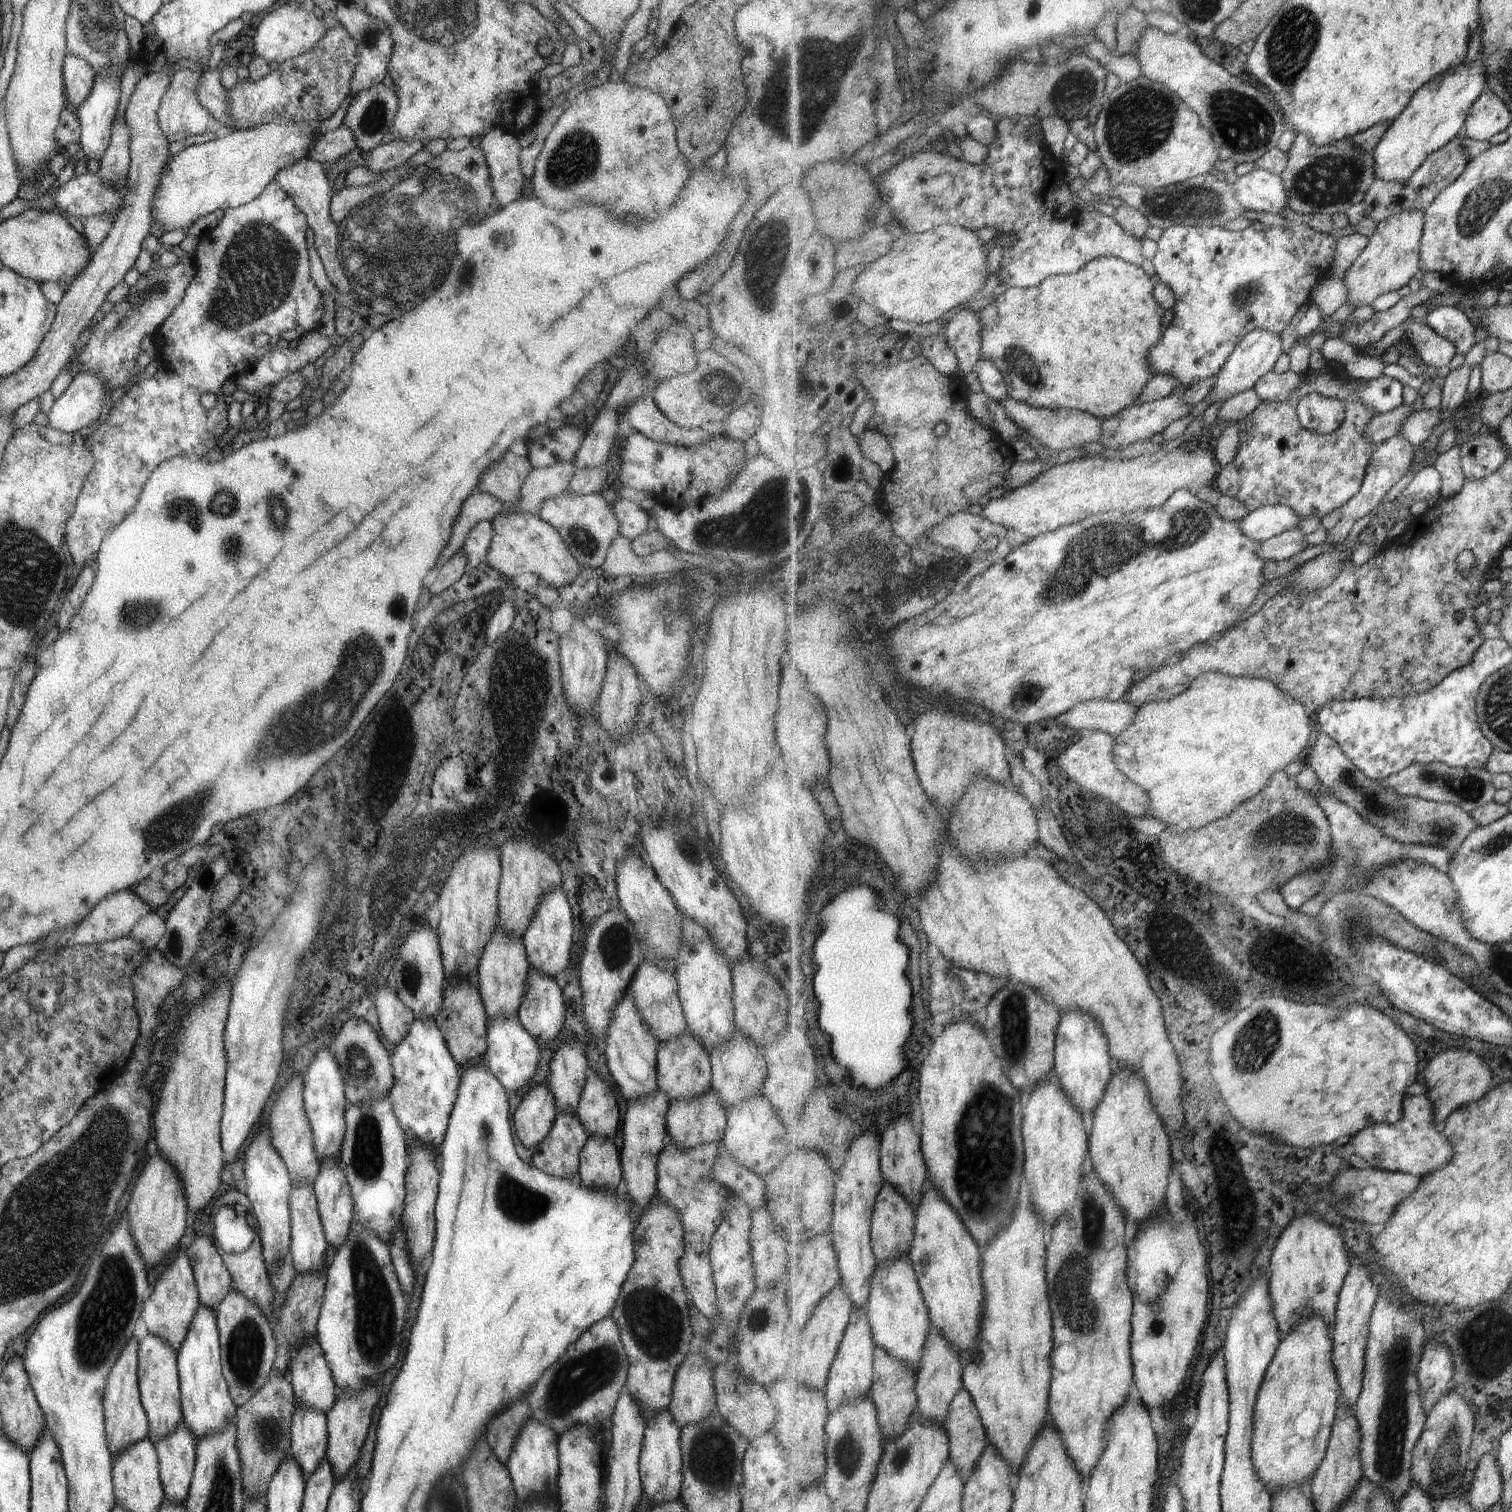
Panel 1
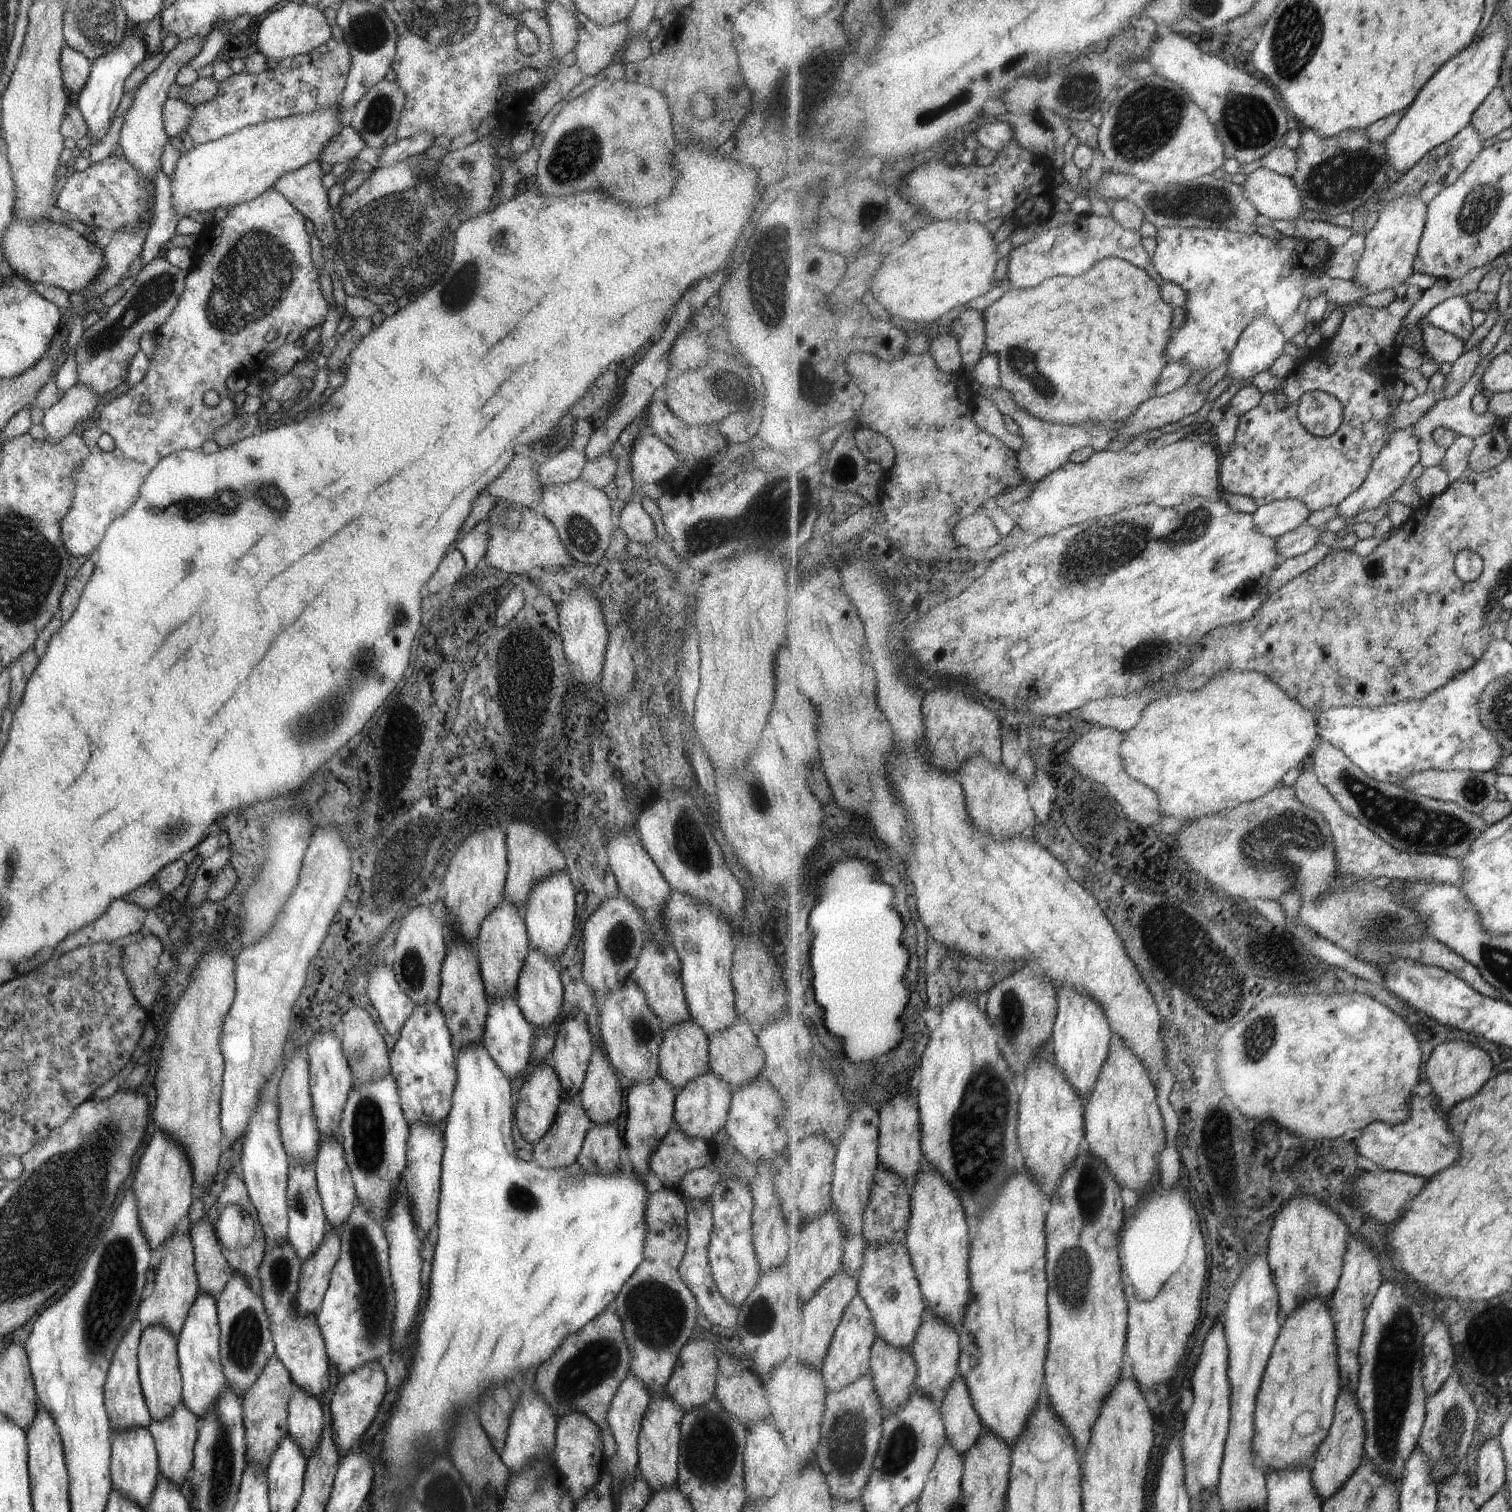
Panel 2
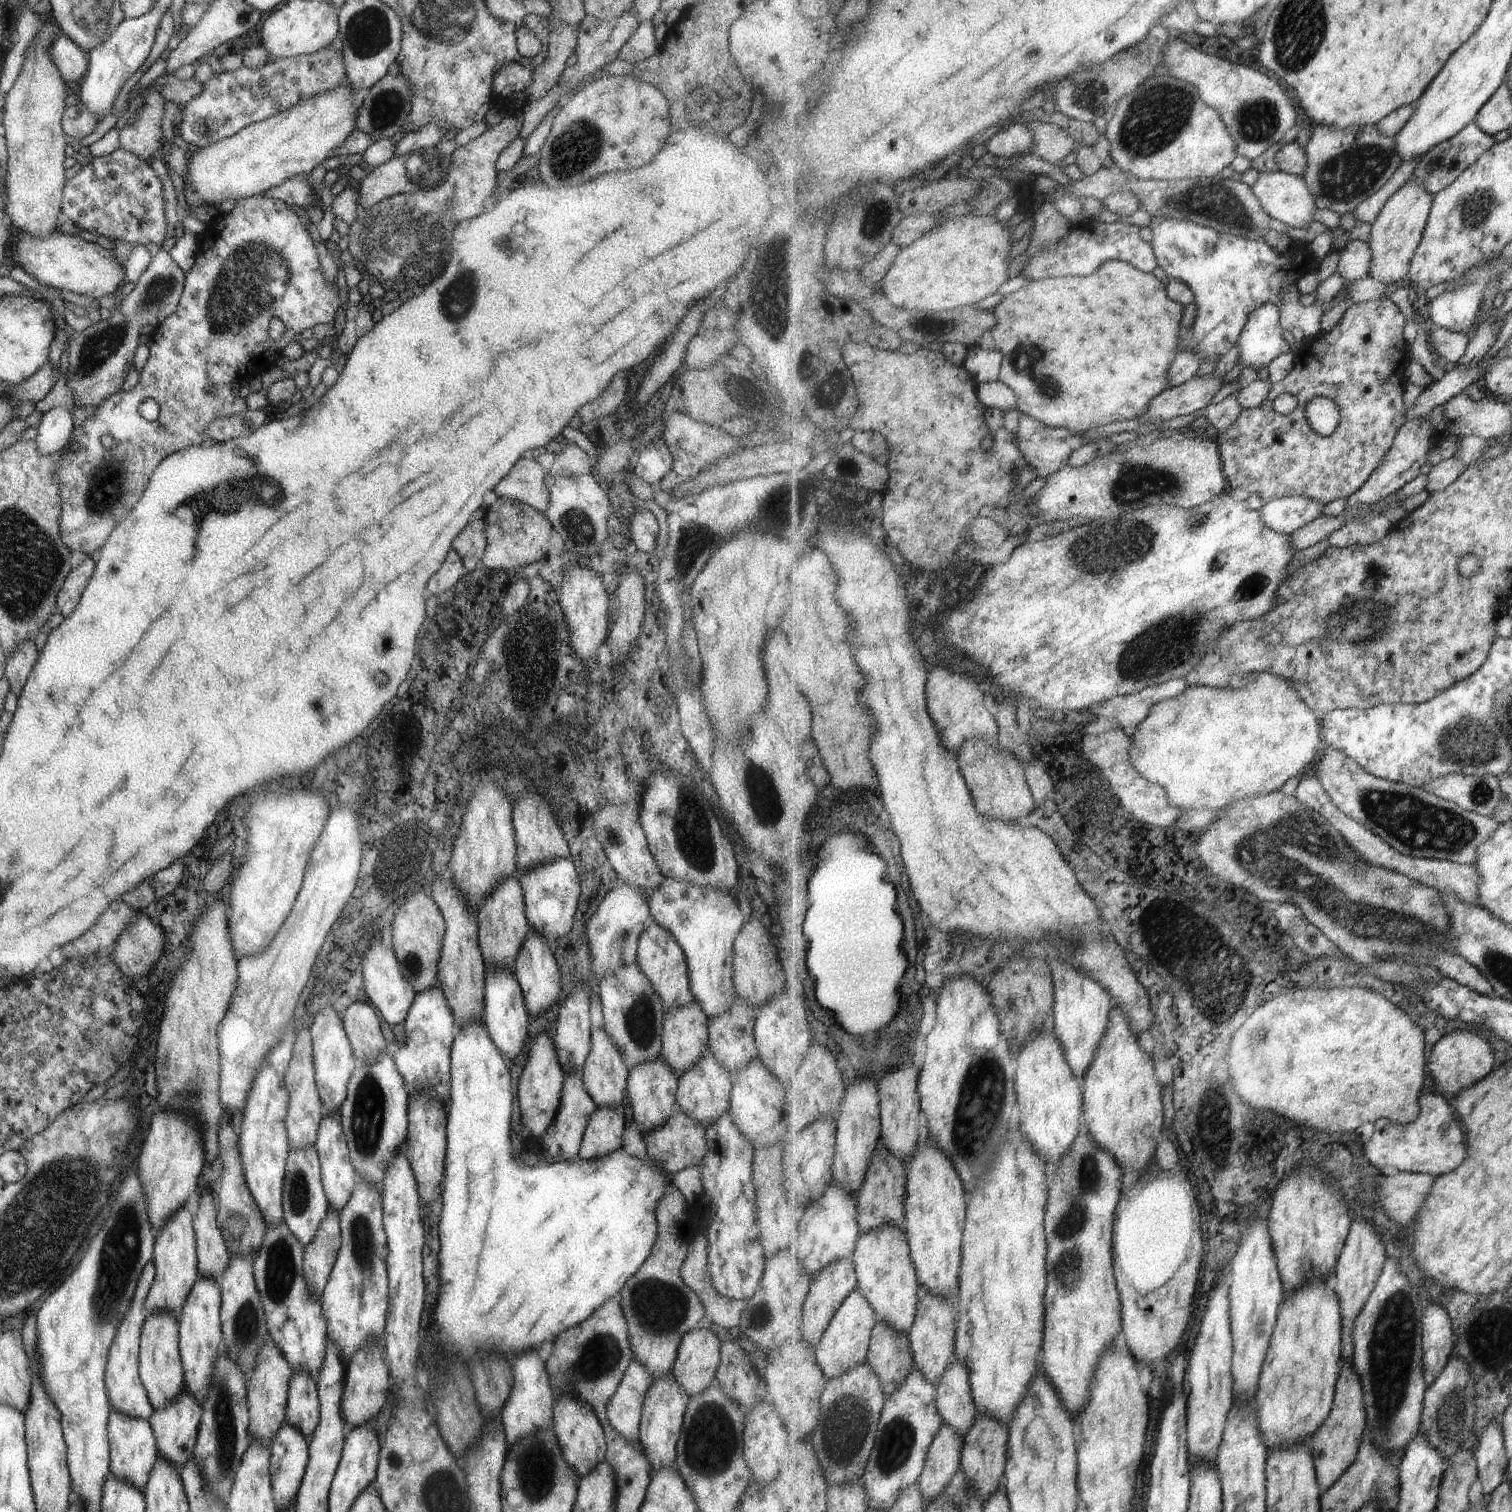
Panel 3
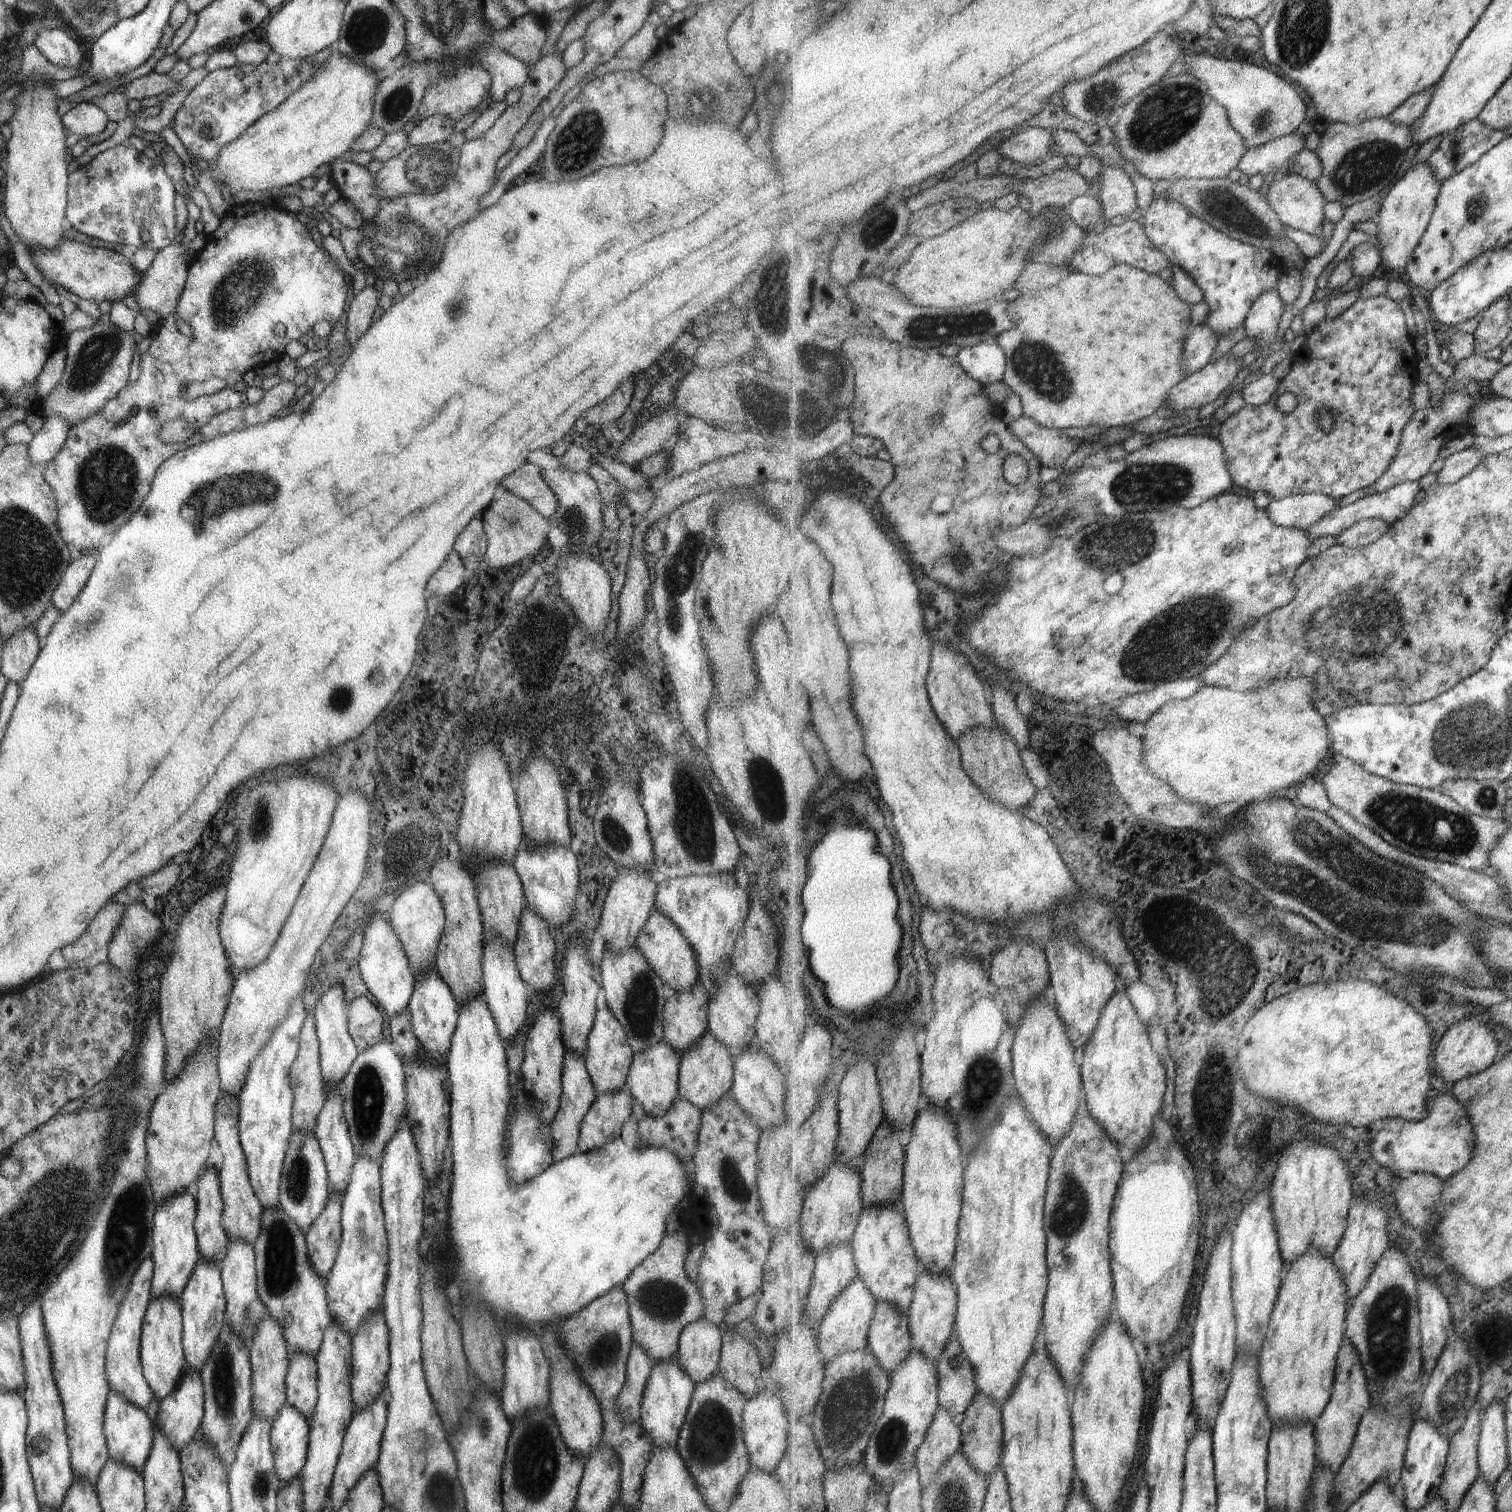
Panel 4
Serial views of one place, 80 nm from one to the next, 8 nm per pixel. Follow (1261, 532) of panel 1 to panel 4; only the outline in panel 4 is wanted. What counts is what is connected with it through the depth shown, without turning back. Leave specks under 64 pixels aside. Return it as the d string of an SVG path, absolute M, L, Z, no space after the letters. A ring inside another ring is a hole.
M1313 493L1274 500L1265 509L1276 525L1306 531L1337 506L1337 499Z

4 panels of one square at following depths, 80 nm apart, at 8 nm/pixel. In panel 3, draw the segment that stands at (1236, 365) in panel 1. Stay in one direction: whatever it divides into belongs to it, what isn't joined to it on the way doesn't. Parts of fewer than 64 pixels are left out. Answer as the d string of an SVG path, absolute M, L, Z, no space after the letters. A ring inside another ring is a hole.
M1267 303L1251 313L1238 342L1238 358L1243 367L1251 366L1257 371L1263 366L1269 366L1285 352L1296 353L1307 347L1307 343L1288 344L1283 338L1279 307L1279 304Z

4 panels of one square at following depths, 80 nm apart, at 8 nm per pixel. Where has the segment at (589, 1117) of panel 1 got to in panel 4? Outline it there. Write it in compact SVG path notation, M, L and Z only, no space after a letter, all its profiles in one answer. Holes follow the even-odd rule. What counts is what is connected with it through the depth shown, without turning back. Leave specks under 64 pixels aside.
M606 1005L596 1010L594 1014L594 1021L586 1038L586 1049L583 1055L596 1096L602 1093L614 1093L625 1086L628 1068L634 1054L627 1044L623 1027L616 1022Z

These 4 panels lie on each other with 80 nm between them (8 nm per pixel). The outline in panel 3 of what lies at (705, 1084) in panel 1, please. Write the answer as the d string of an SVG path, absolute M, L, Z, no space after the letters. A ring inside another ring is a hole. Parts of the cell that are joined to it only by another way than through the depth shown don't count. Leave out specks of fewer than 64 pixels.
M693 1000L682 1007L669 1007L665 1009L660 1036L660 1047L658 1056L675 1074L685 1072L691 1065L700 1059L706 1049L708 1041L708 1030L706 1027L706 1016Z

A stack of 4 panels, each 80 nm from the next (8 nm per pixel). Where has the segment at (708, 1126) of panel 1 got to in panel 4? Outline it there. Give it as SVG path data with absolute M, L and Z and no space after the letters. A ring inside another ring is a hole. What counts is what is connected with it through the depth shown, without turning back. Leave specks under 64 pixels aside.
M706 1030L693 1047L681 1054L678 1064L678 1096L696 1106L700 1112L713 1107L732 1085L732 1063L730 1050Z

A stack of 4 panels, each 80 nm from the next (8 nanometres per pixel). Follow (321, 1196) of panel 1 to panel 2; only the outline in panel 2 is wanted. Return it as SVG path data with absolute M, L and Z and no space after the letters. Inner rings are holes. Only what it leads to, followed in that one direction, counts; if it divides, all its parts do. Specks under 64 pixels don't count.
M320 1136L314 1171L316 1191L319 1193L319 1198L322 1202L327 1228L333 1228L337 1230L337 1234L340 1234L341 1230L339 1228L347 1220L348 1214L356 1204L356 1194L347 1163L343 1158L343 1149L339 1138Z

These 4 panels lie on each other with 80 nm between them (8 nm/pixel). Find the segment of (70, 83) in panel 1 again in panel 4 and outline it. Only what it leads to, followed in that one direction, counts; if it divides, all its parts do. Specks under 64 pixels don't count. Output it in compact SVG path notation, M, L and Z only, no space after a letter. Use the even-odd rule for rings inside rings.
M63 29L39 30L32 43L55 66L69 68L86 60L85 46Z

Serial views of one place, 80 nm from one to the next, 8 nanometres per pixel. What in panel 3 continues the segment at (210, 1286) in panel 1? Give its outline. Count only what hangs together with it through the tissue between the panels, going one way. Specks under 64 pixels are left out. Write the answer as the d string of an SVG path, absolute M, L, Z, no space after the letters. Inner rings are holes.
M209 1189L201 1191L198 1210L192 1216L196 1246L196 1269L199 1277L221 1278L230 1256L227 1252L214 1209L215 1194Z

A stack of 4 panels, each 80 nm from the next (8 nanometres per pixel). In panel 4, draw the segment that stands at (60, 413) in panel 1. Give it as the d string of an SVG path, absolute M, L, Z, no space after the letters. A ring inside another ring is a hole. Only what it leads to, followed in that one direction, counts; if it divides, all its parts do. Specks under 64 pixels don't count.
M61 415L43 417L44 421L28 442L28 457L32 463L46 463L59 452L67 436L68 422Z

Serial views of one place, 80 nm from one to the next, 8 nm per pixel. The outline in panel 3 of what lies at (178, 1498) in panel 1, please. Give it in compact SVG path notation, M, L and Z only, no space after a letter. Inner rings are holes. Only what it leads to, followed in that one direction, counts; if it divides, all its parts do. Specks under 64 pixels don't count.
M183 1390L166 1407L153 1411L147 1420L155 1437L159 1456L171 1463L177 1472L192 1456L201 1411L202 1406L194 1401L194 1397L190 1393Z

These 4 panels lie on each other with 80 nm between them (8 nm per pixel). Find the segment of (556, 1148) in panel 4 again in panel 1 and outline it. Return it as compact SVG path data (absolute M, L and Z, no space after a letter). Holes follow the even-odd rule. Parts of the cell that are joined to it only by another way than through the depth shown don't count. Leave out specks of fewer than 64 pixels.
M557 1111L548 1135L533 1149L531 1162L545 1174L569 1179L578 1170L580 1150L587 1139L573 1111Z

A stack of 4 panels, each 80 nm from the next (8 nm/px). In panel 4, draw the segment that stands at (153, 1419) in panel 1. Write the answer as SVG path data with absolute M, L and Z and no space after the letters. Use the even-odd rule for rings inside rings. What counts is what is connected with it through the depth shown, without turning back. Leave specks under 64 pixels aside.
M165 1296L151 1299L142 1318L139 1358L143 1378L157 1401L165 1398L175 1388L184 1372L186 1364L182 1351L181 1335L182 1316L177 1297Z

